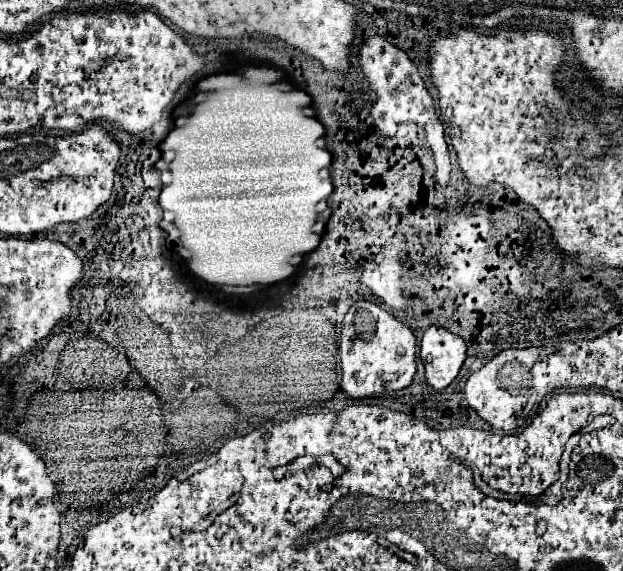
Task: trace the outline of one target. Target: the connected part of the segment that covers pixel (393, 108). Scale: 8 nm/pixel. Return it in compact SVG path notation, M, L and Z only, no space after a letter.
M368 36L360 48L358 48L358 62L360 68L364 72L364 78L368 82L368 86L372 86L372 110L370 116L374 118L376 126L386 134L386 136L394 136L398 124L402 122L416 122L420 126L428 128L428 136L430 140L434 138L434 158L436 158L436 180L446 186L448 178L450 178L450 156L448 156L448 144L444 140L444 126L436 116L436 108L434 108L434 100L430 96L430 92L424 86L424 78L420 76L416 64L412 62L412 58L398 48L396 44L388 42L384 36Z

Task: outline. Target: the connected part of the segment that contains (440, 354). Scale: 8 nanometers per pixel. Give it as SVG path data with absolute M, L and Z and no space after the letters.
M430 326L422 336L420 356L426 368L427 383L442 390L456 378L466 358L466 344L460 336L442 326Z

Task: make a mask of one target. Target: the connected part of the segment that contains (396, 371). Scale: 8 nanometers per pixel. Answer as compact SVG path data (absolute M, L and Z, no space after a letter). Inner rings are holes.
M358 300L350 306L342 320L342 334L338 344L342 360L342 390L352 398L378 396L392 390L406 388L416 374L416 336L410 328L400 324L390 312L374 302ZM374 334L374 338L366 338Z

